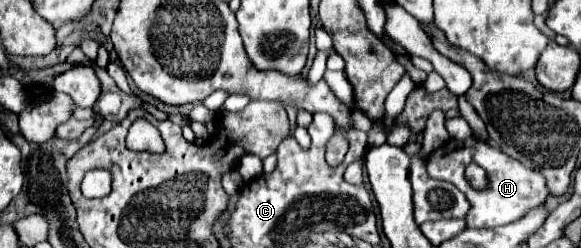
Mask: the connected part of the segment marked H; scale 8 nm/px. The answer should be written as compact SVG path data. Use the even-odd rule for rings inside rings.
M473 136L465 140L447 140L441 148L429 154L429 158L425 160L425 168L431 178L451 182L457 188L461 188L461 192L467 196L467 200L471 202L471 212L465 218L469 228L497 228L503 224L511 224L525 216L533 206L543 204L549 195L546 180L539 172L523 166L519 160L503 154L499 148L493 148L487 142ZM471 162L479 164L487 172L485 190L473 190L467 184L465 168Z

